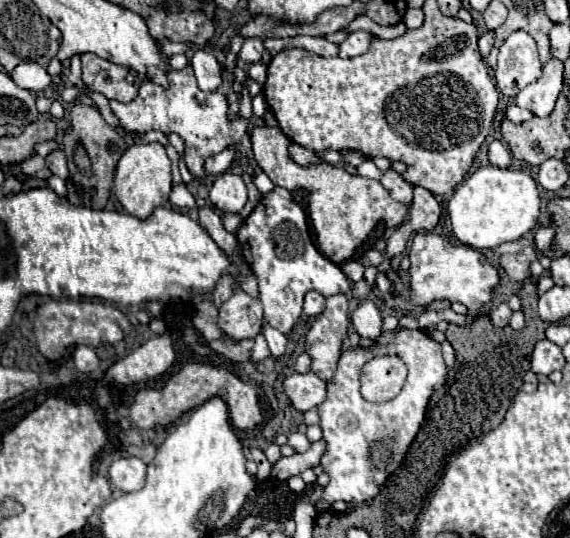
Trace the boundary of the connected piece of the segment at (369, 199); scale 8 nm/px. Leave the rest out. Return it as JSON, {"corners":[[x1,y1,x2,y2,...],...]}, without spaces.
{"corners":[[254,126,250,132,250,140,258,166,276,186,282,186,286,190,308,190,308,216,316,232,316,242,320,252,326,254,326,258,330,258,332,262,346,262,354,254,354,250,366,242,368,234,380,220,390,228,398,228,402,222,406,222,408,206,392,200,378,180,364,178,360,174,348,172,344,166,332,166,326,162,310,166,296,164,288,154,290,140,280,128]]}

